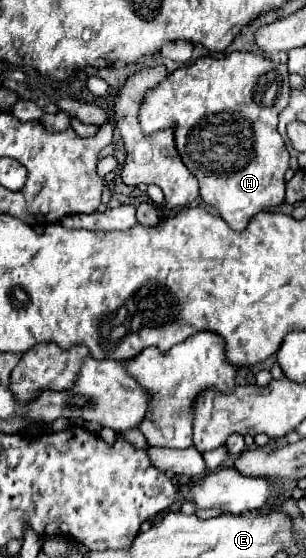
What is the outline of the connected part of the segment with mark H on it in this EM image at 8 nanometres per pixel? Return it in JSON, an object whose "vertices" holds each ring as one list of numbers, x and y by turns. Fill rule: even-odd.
{"vertices":[[230,52,224,58,202,56,194,64,180,66,160,84,148,90,140,104,140,124,144,132,154,132,174,122,176,150,186,168,200,182,200,198,212,206,232,230,244,230,248,222,264,210,272,210,284,202,284,172,290,166,290,154,278,134,278,114,290,102,288,66,272,58,250,52]]}

